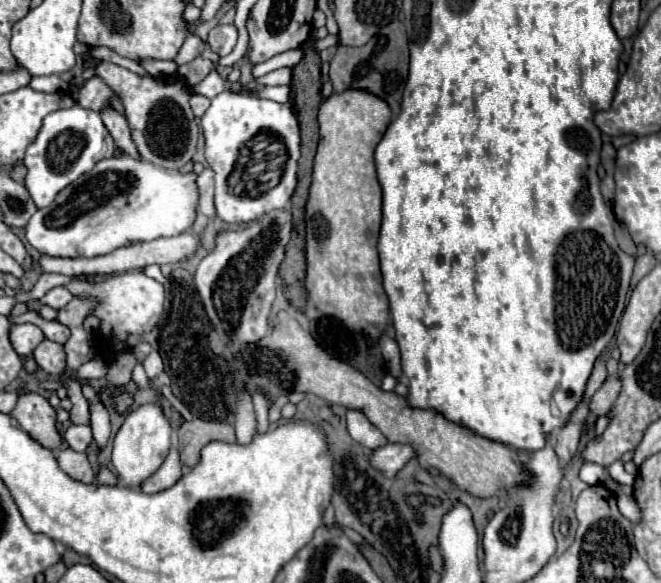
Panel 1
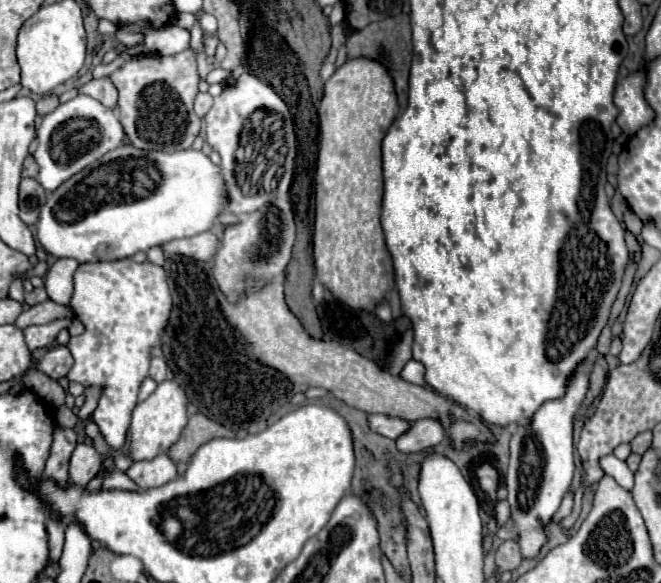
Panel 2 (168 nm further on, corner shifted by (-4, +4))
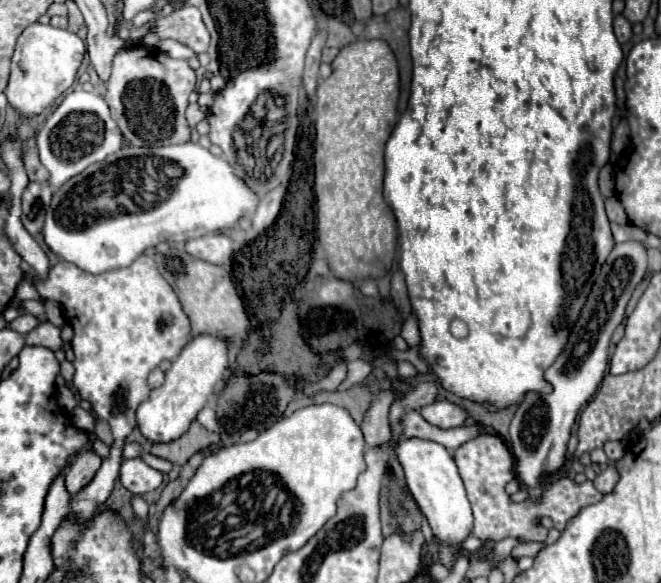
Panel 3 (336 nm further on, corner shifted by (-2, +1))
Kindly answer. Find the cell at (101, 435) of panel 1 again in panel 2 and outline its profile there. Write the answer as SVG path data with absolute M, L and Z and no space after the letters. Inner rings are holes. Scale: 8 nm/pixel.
M112 471L104 479L104 487L106 489L120 489L120 491L140 491L140 487L134 485L134 481L130 481L130 477L126 477L126 473L122 473L122 471Z

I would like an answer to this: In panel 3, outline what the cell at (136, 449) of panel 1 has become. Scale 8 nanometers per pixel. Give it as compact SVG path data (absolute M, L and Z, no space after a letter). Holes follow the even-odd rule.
M198 336L192 342L186 344L186 348L180 352L180 356L172 362L172 368L166 372L166 382L150 392L150 398L138 406L136 422L142 432L142 436L150 442L172 442L178 440L196 414L204 408L206 400L212 396L214 386L224 376L224 370L230 362L230 352L222 338L214 336Z

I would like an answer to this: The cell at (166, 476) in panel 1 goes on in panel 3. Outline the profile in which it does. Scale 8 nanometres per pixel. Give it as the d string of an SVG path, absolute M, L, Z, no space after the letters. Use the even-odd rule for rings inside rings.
M140 458L134 460L124 460L120 468L120 482L126 490L132 494L146 494L156 490L164 480L164 474L150 468L146 462Z

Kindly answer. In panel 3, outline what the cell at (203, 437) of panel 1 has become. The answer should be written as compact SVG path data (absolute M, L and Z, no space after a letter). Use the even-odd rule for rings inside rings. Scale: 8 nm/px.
M194 420L190 430L184 436L180 436L174 442L168 442L168 444L154 444L150 448L150 452L154 456L170 460L172 464L184 466L190 460L192 454L196 454L198 450L202 450L202 448L206 448L210 444L216 444L216 442L220 442L220 436L216 432L206 430L200 422Z

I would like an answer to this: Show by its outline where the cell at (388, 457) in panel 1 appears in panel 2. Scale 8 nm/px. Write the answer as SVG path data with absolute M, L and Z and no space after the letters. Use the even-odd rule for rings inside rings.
M418 419L410 431L406 431L396 443L398 443L398 451L404 453L416 453L416 451L426 451L432 449L434 445L438 445L442 439L446 437L444 427L440 423L440 419Z

